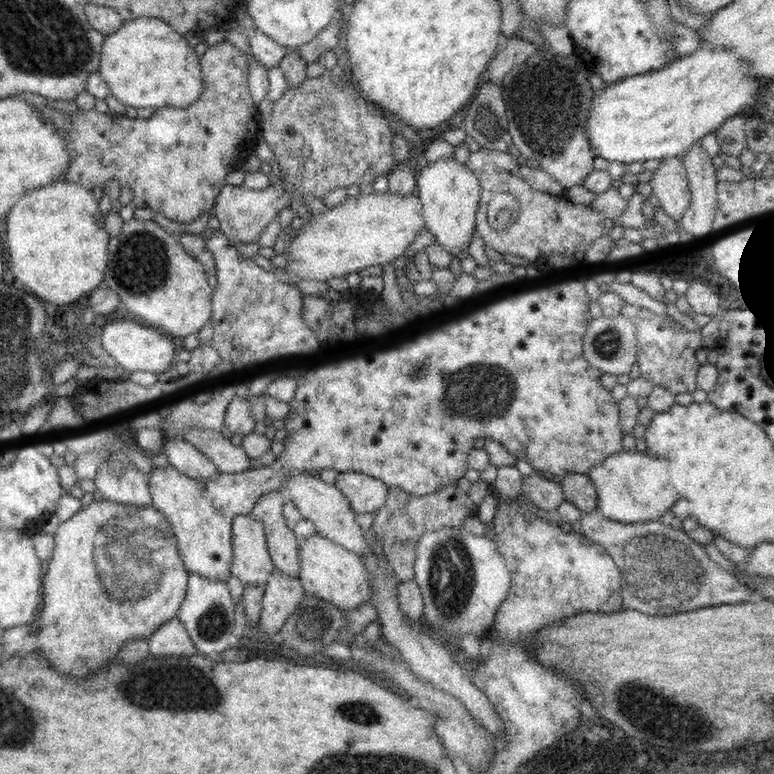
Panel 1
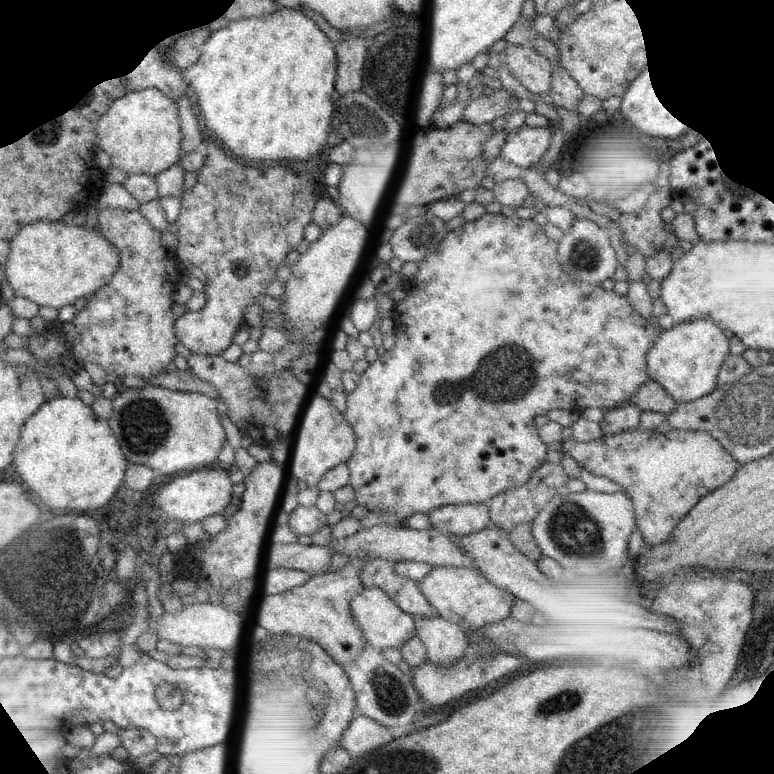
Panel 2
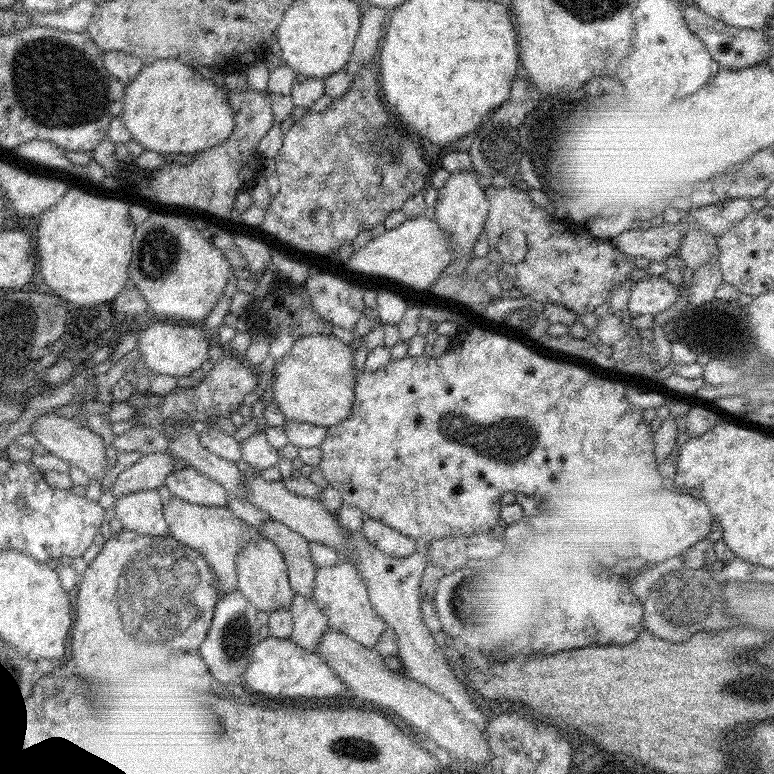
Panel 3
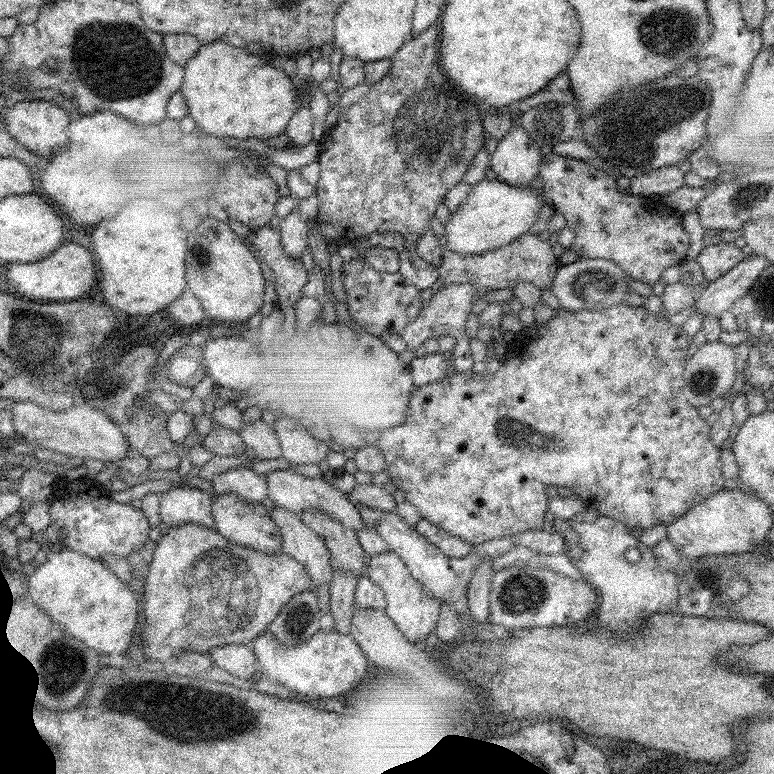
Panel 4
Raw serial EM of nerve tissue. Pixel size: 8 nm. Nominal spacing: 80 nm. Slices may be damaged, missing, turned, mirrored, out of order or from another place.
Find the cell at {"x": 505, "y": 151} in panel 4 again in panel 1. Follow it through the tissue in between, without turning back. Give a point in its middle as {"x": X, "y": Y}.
{"x": 450, "y": 194}

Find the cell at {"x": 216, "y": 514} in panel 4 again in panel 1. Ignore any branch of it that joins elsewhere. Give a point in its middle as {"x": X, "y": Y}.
{"x": 494, "y": 353}

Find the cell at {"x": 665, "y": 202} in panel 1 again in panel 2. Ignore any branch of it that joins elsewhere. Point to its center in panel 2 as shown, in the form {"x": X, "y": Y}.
{"x": 534, "y": 70}

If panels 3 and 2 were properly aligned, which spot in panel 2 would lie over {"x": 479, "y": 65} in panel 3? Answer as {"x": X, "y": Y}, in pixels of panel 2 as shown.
{"x": 297, "y": 62}

